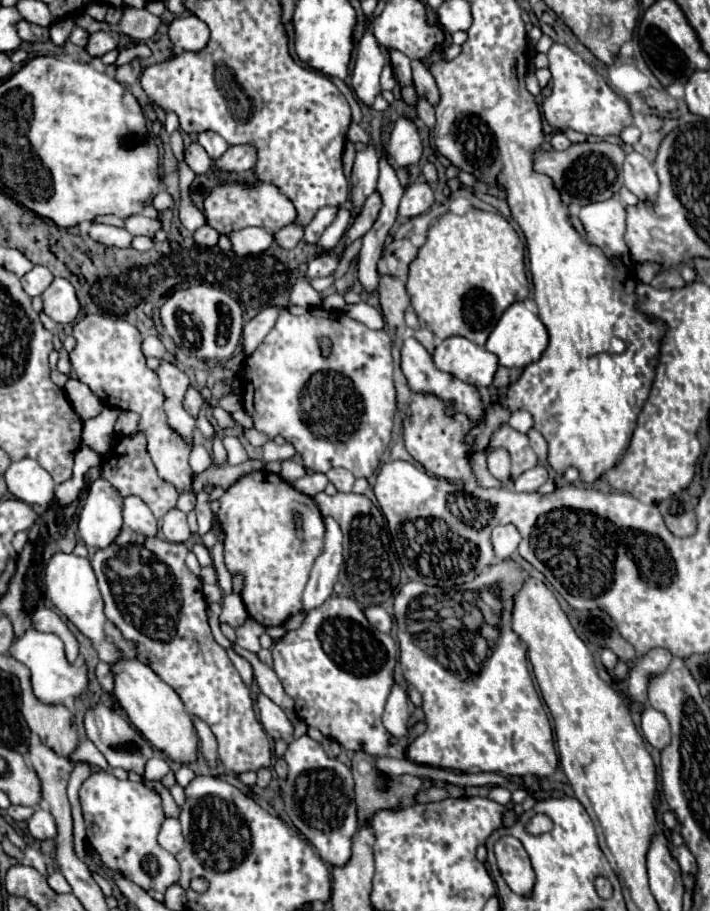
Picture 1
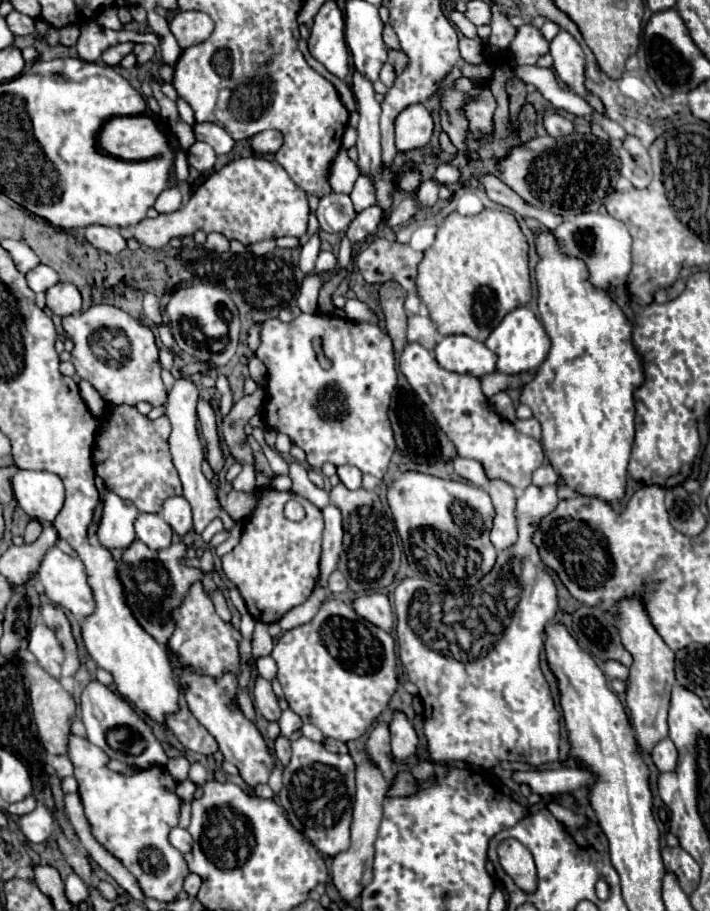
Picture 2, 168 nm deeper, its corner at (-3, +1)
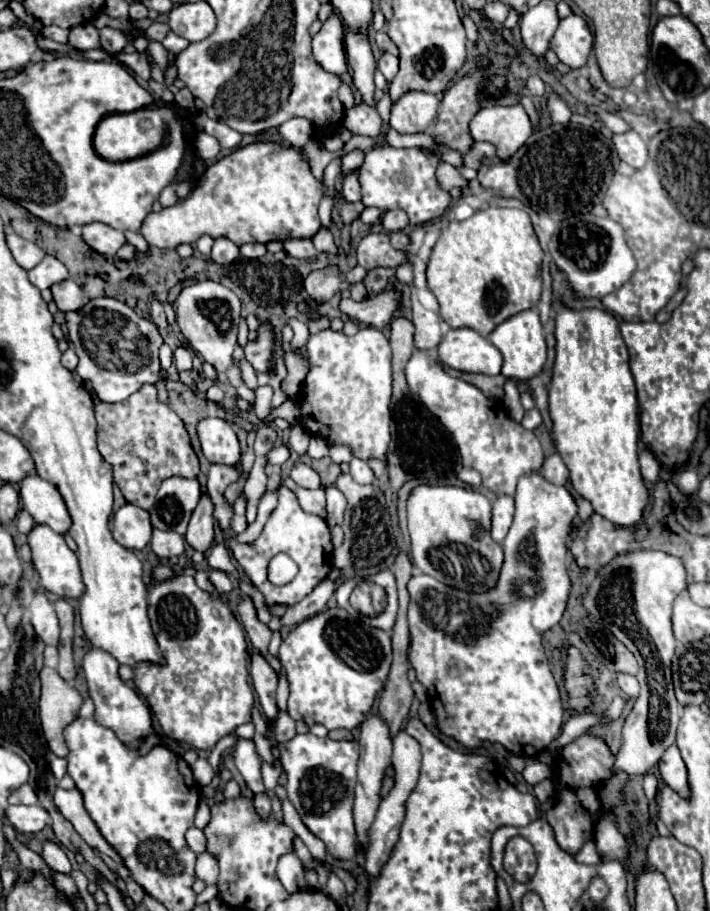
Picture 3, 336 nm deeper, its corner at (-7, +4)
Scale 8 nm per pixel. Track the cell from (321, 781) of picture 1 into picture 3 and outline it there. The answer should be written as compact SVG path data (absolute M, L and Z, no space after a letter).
M312 733L294 735L290 741L278 745L280 767L284 769L288 783L286 793L290 803L300 813L304 825L324 841L328 853L334 859L348 861L356 855L356 829L352 819L358 743L334 741L330 737L316 737Z

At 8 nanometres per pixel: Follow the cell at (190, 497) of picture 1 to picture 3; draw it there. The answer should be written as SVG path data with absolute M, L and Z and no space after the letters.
M202 495L200 505L196 507L192 521L186 531L186 541L194 551L206 553L214 541L214 521L212 521L212 501L208 495Z

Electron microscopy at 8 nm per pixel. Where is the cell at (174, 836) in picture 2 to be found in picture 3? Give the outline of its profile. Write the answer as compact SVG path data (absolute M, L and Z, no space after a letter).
M196 827L188 829L186 841L188 841L188 847L190 847L194 853L204 853L204 851L206 851L206 835L204 835L204 831L200 831L200 829L196 829Z

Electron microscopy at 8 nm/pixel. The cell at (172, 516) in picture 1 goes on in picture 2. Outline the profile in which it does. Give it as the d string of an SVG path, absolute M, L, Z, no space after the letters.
M182 496L168 498L168 500L164 502L164 506L162 506L160 516L170 524L170 528L174 530L174 534L178 534L180 538L192 530L190 504L188 504Z

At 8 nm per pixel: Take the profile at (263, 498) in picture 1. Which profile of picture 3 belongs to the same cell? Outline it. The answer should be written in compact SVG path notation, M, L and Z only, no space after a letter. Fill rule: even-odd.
M284 485L278 489L278 507L272 511L268 523L264 525L262 535L252 545L244 545L244 543L238 543L236 539L232 539L230 549L236 557L236 561L244 567L250 581L264 593L264 597L270 605L272 603L294 605L294 603L302 601L332 569L332 543L330 543L328 525L324 523L322 517L302 511L302 507L296 501L296 495ZM280 551L290 555L296 561L296 565L300 567L298 575L284 587L272 585L266 577L266 569L268 569L270 559Z

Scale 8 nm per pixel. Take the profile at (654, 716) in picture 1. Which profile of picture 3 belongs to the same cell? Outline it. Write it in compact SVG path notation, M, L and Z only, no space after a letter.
M672 745L668 749L668 753L664 753L664 757L660 759L660 777L680 797L690 799L690 783L688 783L686 763L684 763L680 749L676 745Z

